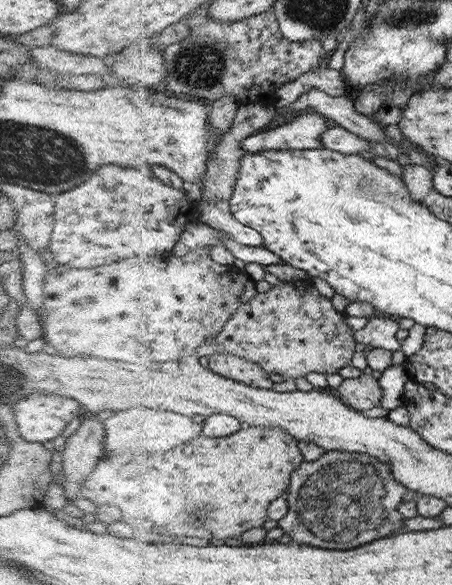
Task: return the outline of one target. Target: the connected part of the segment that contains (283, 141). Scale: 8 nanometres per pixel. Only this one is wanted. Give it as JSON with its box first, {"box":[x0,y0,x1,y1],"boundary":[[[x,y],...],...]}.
{"box":[242,113,335,153],"boundary":[[[321,113],[305,114],[288,124],[247,137],[242,146],[248,153],[272,149],[319,149],[324,147],[322,137],[335,124]]]}

